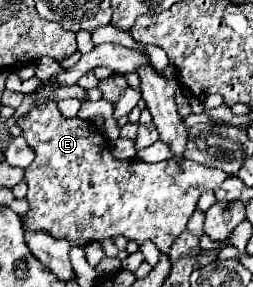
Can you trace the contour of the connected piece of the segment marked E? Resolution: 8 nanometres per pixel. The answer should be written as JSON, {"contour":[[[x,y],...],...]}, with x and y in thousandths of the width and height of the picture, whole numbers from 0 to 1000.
{"contour":[[[166,359],[166,366],[142,366],[119,394],[103,394],[103,401],[71,422],[71,436],[87,443],[95,484],[111,491],[111,505],[119,505],[119,512],[134,519],[134,533],[142,533],[142,554],[103,582],[103,624],[95,624],[95,631],[103,631],[103,645],[111,645],[111,679],[103,679],[103,693],[111,693],[111,707],[119,707],[119,735],[95,749],[87,770],[95,770],[103,798],[174,798],[174,805],[190,805],[206,826],[221,826],[221,833],[261,833],[261,840],[277,840],[277,847],[340,854],[340,847],[356,847],[356,840],[411,840],[411,833],[443,833],[451,819],[490,819],[490,826],[506,826],[506,833],[538,833],[545,847],[561,847],[569,833],[593,833],[632,875],[664,882],[664,875],[672,875],[672,854],[680,854],[680,840],[704,826],[704,812],[727,812],[727,805],[735,805],[735,777],[743,777],[751,749],[759,749],[767,728],[775,728],[783,686],[791,686],[806,666],[822,666],[822,659],[854,659],[854,652],[901,617],[877,589],[806,582],[806,575],[767,568],[767,561],[727,561],[719,575],[688,568],[680,554],[632,561],[632,568],[569,568],[569,561],[553,561],[553,554],[466,561],[466,554],[451,554],[443,533],[435,533],[427,484],[403,477],[395,449],[387,449],[372,429],[332,422],[332,415],[308,415],[308,408],[292,408],[292,415],[245,408],[245,394],[229,387],[221,359]]]}

